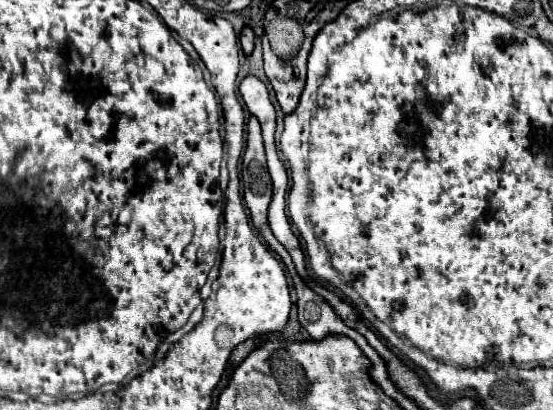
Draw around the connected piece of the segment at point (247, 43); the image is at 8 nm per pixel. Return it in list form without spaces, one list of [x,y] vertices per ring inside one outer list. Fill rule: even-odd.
[[[244,27],[242,33],[240,33],[240,45],[242,45],[242,51],[244,55],[250,55],[252,49],[254,49],[254,33],[250,27]]]

